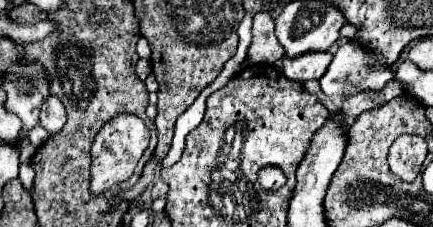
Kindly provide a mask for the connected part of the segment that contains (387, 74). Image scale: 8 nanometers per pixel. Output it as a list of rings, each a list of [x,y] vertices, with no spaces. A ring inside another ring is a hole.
[[[348,41],[336,51],[330,67],[320,79],[320,89],[326,95],[342,97],[360,91],[378,91],[390,79],[394,79],[394,73],[388,65],[382,65],[372,53]]]

